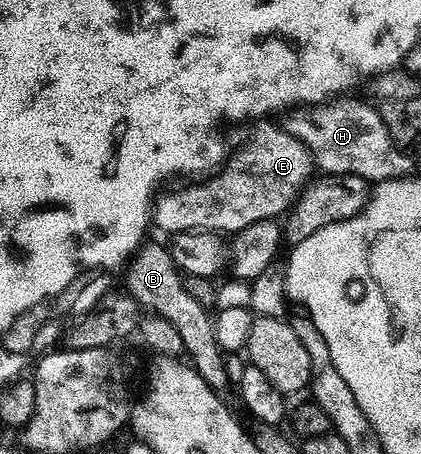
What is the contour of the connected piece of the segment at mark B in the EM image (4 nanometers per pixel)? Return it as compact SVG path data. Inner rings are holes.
M149 242L143 243L129 261L125 289L141 307L172 322L182 338L185 353L191 356L189 359L193 369L199 372L209 387L222 390L222 387L229 385L229 380L224 366L225 355L214 335L213 319L207 307L194 300L184 289L183 275L174 264L171 249L167 245Z

